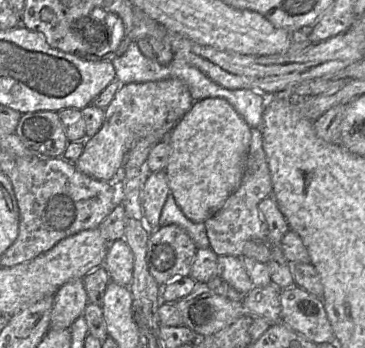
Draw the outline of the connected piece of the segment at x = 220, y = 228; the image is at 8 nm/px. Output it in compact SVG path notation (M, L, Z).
M259 127L251 128L251 141L246 159L246 167L239 188L229 196L215 214L204 221L210 248L219 256L243 258L243 248L247 241L259 239L266 241L268 227L262 219L258 204L273 192L268 161L263 149L263 137Z

